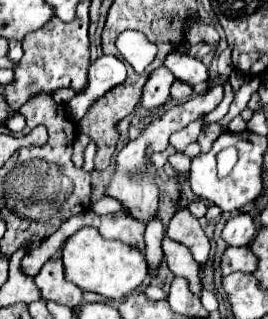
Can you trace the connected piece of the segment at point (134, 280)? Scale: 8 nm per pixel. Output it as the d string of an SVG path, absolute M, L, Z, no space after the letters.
M83 227L71 235L63 245L63 271L65 279L83 291L93 291L109 299L123 299L135 291L147 275L147 261L143 253L123 241L107 241L97 229Z

